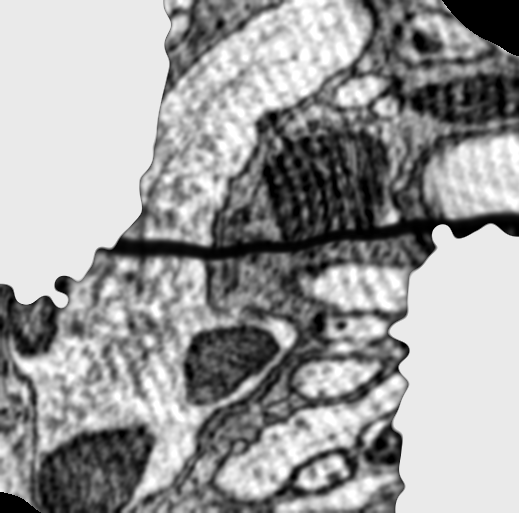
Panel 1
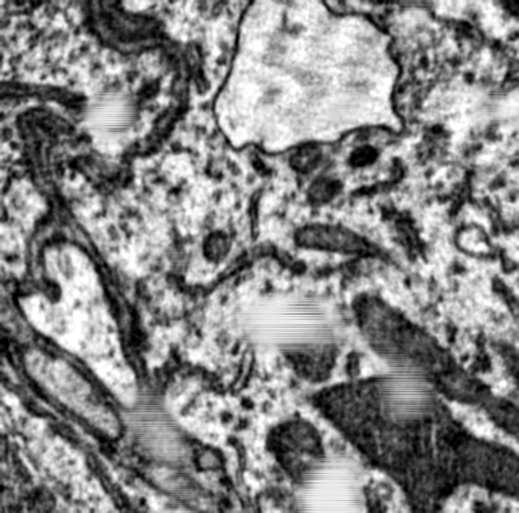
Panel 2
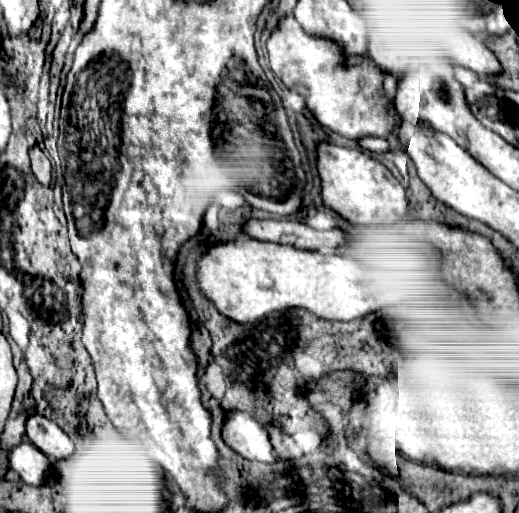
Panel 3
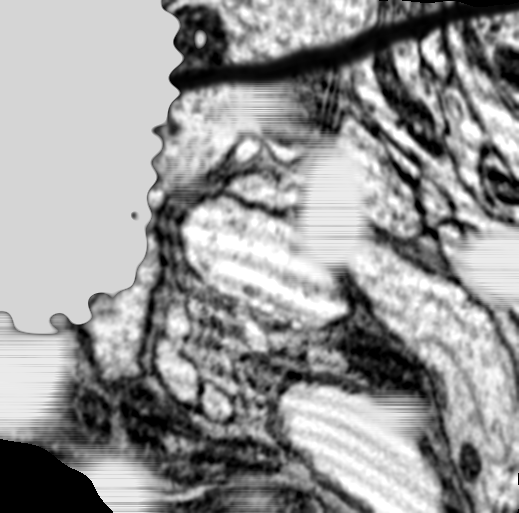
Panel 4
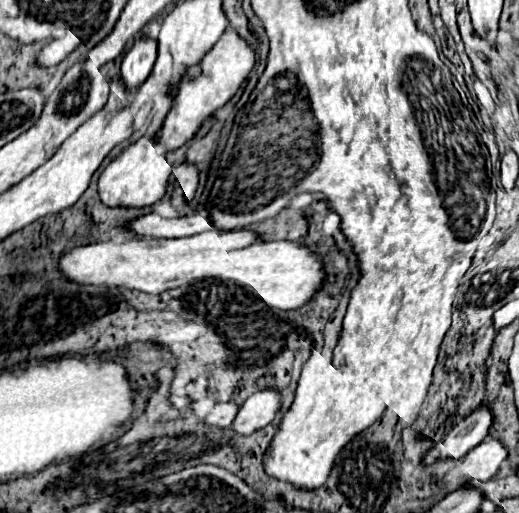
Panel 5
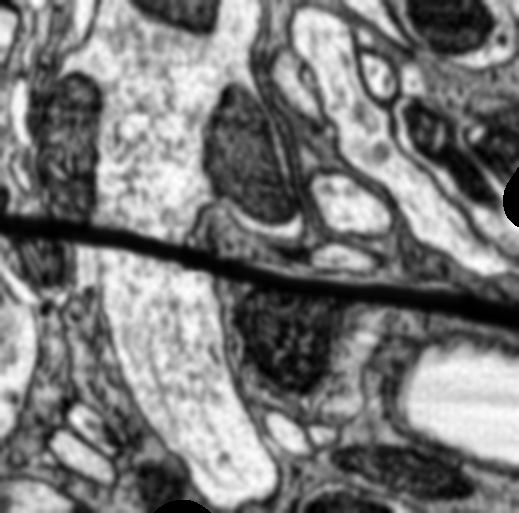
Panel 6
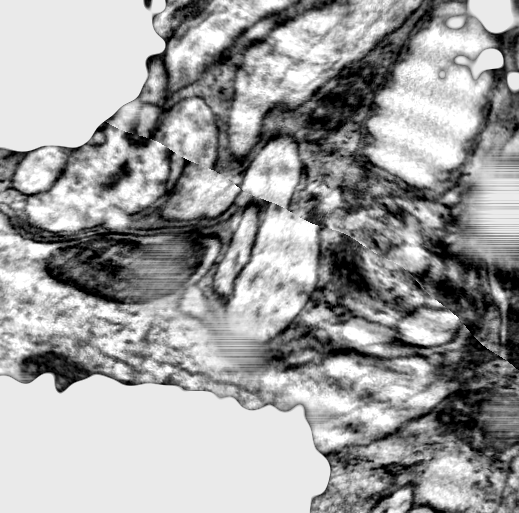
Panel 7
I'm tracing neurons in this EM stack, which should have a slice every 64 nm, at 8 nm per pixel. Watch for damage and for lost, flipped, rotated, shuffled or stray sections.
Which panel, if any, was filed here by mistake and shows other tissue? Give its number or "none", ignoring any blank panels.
2

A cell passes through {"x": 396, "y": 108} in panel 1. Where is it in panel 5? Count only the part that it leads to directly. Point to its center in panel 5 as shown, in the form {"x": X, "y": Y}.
{"x": 222, "y": 416}

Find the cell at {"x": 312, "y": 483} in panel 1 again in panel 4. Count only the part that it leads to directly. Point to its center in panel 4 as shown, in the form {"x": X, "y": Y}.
{"x": 433, "y": 49}

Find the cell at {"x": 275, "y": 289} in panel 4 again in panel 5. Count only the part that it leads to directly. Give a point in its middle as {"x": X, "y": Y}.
{"x": 278, "y": 274}

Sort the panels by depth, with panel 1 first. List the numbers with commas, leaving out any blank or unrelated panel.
1, 6, 5, 3, 7, 4

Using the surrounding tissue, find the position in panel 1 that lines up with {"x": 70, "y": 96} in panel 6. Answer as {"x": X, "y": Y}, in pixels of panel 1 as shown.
{"x": 28, "y": 341}

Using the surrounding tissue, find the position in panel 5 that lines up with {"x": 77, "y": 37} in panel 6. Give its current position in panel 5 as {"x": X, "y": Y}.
{"x": 418, "y": 25}

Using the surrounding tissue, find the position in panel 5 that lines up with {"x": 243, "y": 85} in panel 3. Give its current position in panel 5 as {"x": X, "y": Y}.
{"x": 287, "y": 87}

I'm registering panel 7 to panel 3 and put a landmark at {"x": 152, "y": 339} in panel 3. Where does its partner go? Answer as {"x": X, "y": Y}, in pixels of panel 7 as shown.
{"x": 314, "y": 387}

